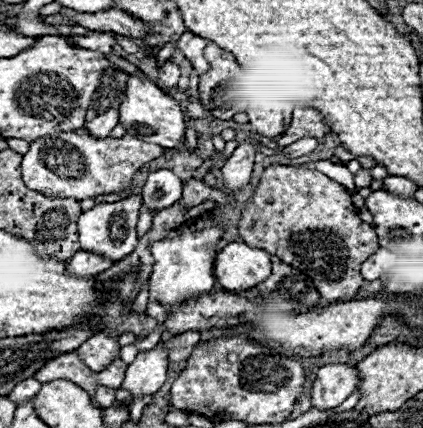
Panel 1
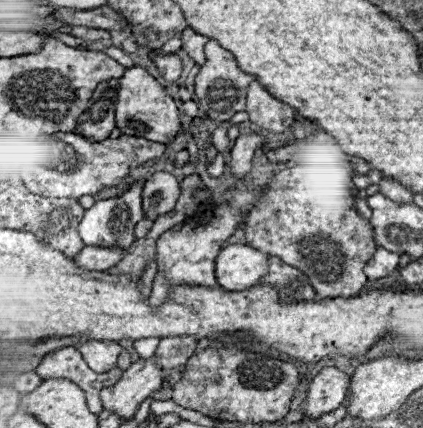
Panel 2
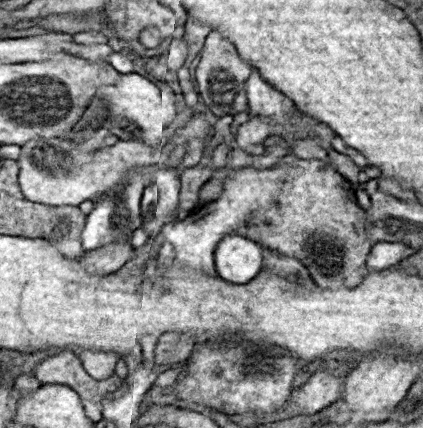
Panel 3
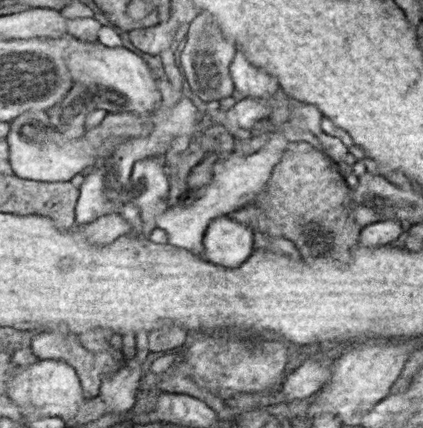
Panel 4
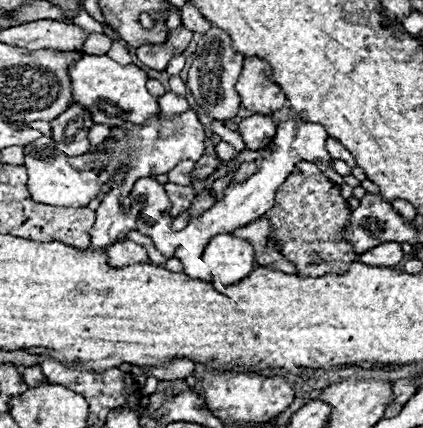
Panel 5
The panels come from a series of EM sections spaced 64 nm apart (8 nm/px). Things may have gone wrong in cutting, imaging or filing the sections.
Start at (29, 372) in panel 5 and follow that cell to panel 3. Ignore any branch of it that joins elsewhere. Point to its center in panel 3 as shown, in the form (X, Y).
(27, 384)

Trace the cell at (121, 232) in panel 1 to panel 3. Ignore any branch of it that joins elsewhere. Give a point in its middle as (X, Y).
(113, 222)

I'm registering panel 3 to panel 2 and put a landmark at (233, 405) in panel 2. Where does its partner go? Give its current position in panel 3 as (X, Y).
(234, 398)

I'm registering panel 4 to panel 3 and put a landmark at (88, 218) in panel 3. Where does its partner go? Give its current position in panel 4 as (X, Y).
(79, 193)

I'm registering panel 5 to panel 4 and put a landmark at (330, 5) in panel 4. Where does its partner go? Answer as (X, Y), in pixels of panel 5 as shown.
(339, 27)

